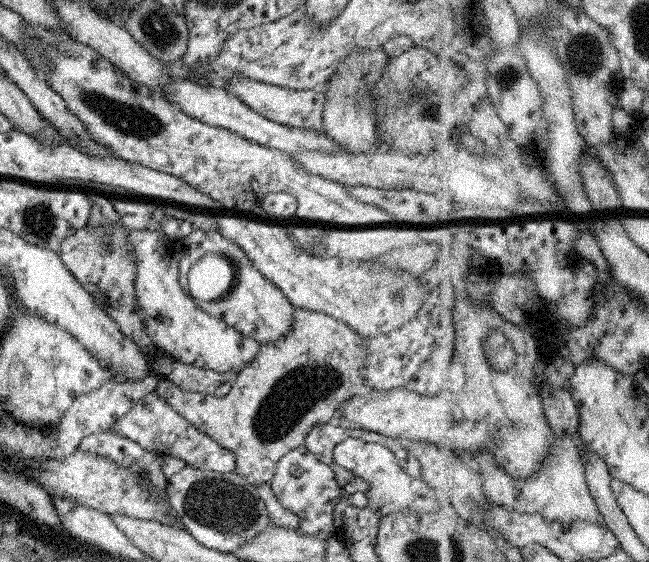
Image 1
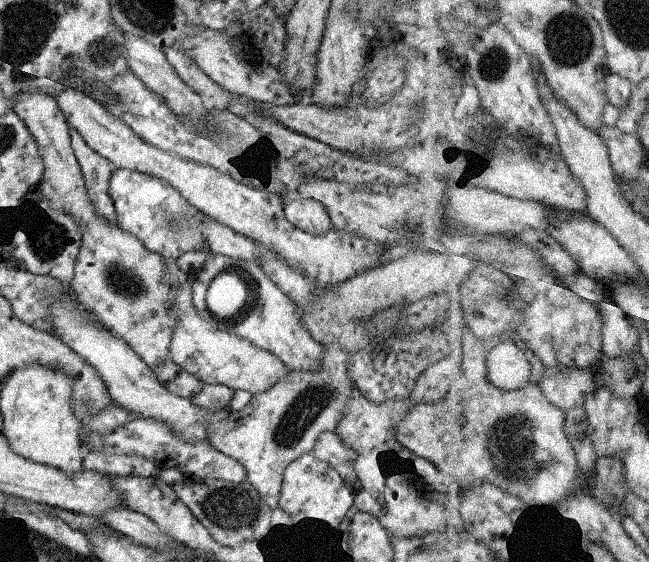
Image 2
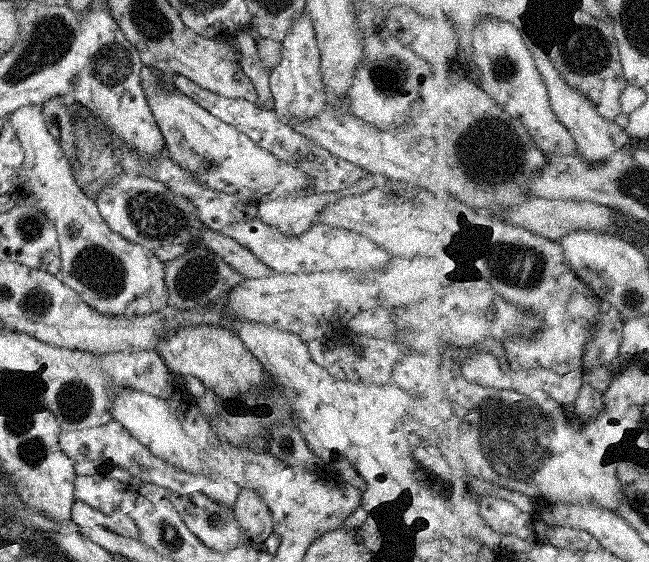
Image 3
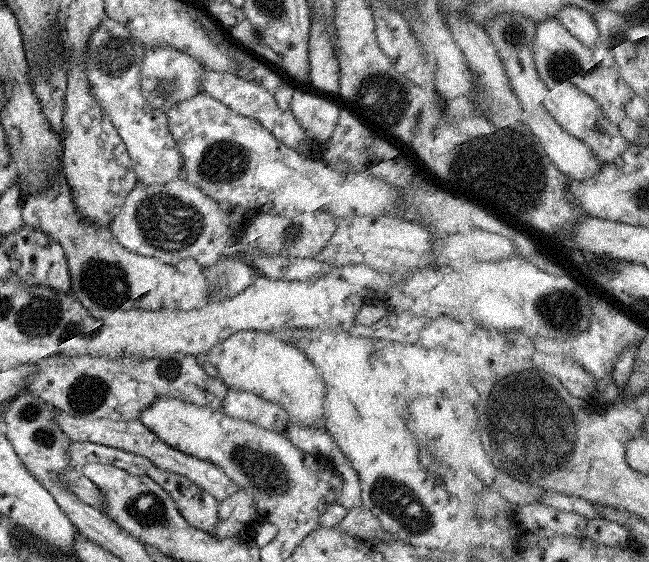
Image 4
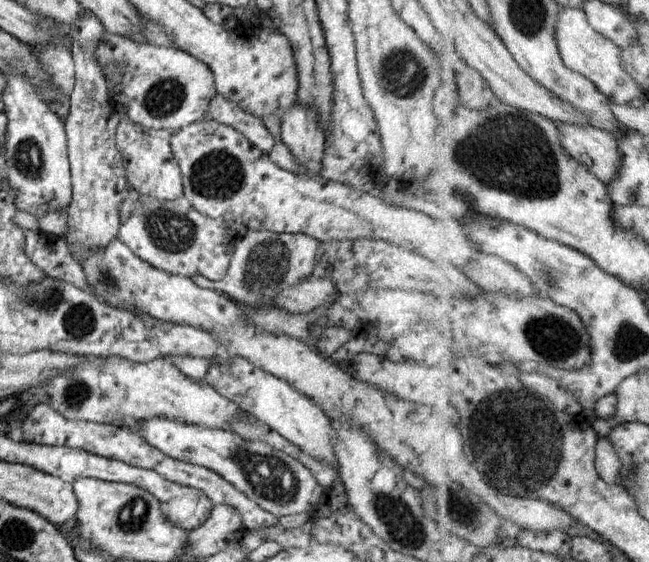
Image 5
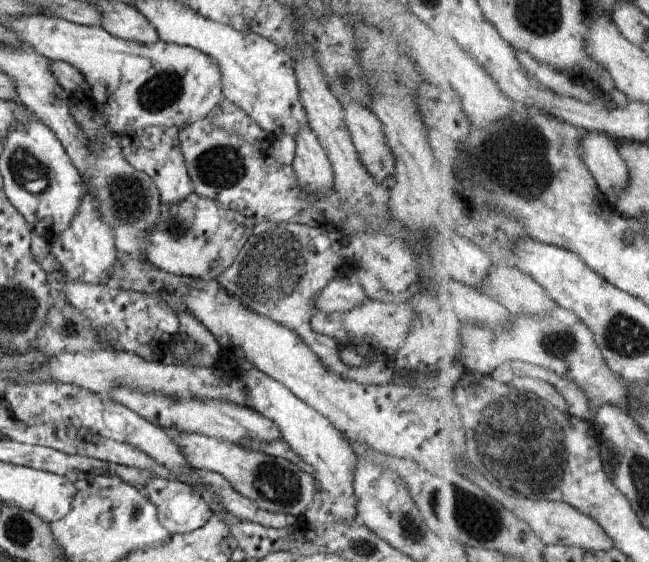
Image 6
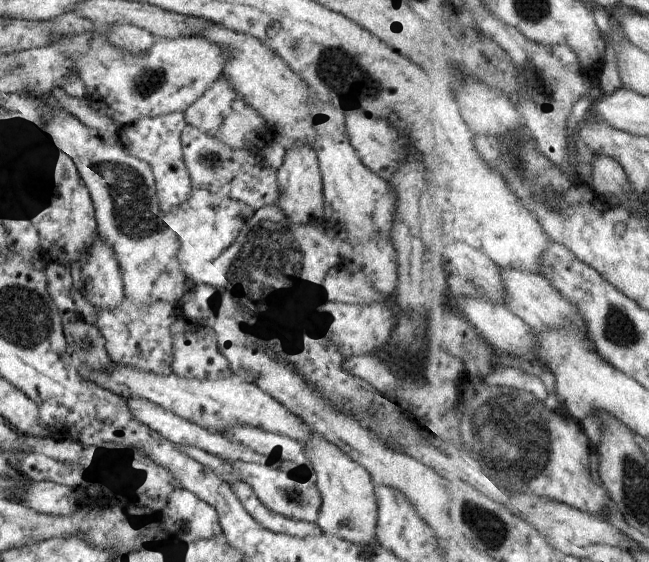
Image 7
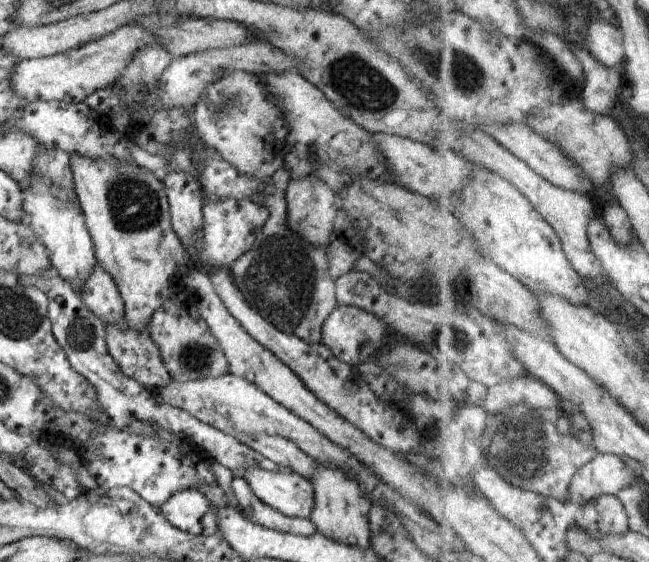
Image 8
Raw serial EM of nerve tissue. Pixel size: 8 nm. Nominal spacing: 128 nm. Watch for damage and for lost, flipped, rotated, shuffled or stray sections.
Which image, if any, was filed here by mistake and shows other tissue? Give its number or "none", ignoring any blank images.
none

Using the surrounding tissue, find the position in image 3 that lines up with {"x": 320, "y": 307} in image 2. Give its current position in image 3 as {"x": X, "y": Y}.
{"x": 286, "y": 292}

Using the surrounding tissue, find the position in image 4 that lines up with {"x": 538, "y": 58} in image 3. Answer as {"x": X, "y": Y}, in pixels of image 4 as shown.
{"x": 521, "y": 76}

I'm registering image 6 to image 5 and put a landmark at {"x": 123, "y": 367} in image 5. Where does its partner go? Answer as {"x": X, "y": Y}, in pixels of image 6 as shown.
{"x": 120, "y": 371}

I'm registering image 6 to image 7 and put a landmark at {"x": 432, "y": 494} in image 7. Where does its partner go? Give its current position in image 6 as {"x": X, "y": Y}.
{"x": 422, "y": 486}

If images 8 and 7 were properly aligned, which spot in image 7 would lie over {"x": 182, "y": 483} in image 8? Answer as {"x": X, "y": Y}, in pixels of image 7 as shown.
{"x": 192, "y": 491}

